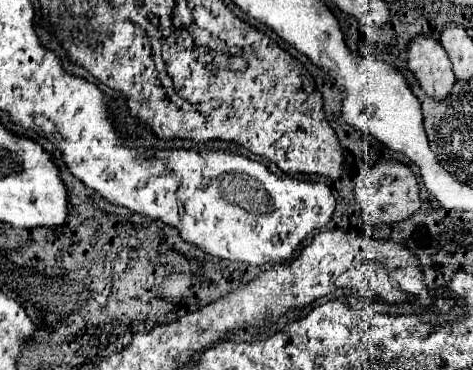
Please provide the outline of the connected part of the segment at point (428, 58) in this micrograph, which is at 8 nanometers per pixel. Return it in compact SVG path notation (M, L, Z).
M419 35L407 45L407 65L423 91L433 99L445 99L455 83L453 71L449 73L447 51L443 51L441 43L433 37Z

